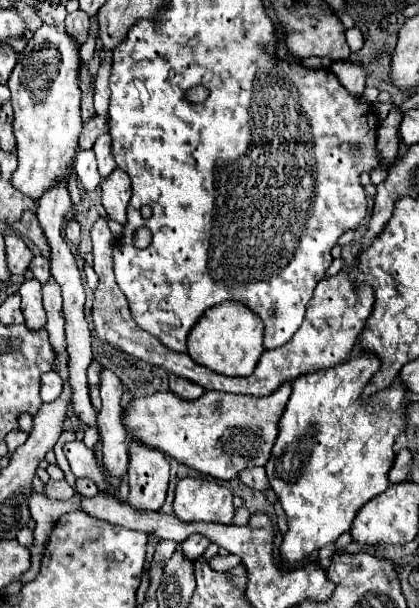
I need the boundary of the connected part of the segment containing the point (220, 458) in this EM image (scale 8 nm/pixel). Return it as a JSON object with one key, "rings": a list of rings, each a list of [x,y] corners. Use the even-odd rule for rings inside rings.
{"rings":[[[290,383],[268,397],[206,391],[200,399],[184,401],[172,391],[164,391],[132,399],[124,407],[122,421],[130,439],[158,449],[178,463],[214,479],[236,479],[242,469],[264,467],[270,459],[278,437],[278,419],[282,417],[290,393]]]}

